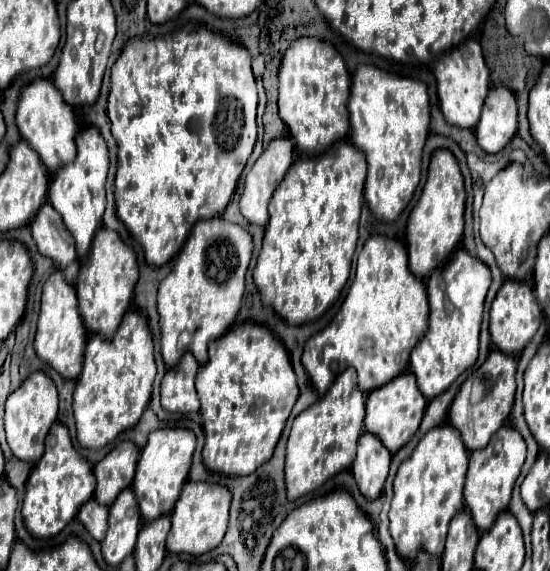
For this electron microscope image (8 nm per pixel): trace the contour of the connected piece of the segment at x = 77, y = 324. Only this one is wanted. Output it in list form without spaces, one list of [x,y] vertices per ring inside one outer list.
[[[55,271],[43,285],[41,295],[41,311],[37,319],[37,333],[35,333],[35,353],[39,359],[49,363],[61,377],[77,379],[81,365],[83,365],[83,351],[87,343],[87,329],[79,315],[75,287],[65,281],[61,271]]]

